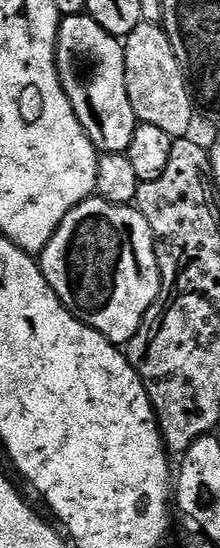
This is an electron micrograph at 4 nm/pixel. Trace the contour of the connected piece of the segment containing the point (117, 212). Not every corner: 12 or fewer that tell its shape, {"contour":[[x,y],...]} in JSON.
{"contour":[[97,194],[39,254],[68,312],[128,345],[161,294],[153,228]]}

